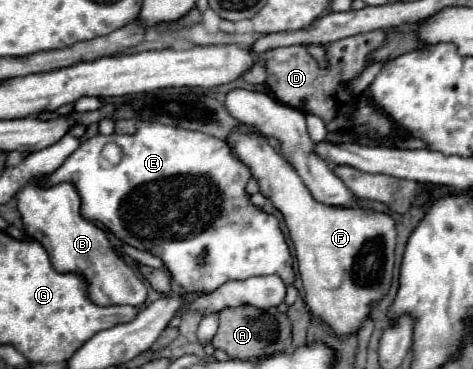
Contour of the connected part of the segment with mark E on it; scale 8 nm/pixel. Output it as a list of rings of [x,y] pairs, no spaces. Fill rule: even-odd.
[[[140,122],[132,136],[98,134],[84,140],[56,172],[46,176],[46,184],[72,182],[82,196],[84,218],[92,222],[98,220],[122,242],[158,256],[172,274],[172,280],[188,294],[214,292],[226,282],[268,274],[276,274],[286,286],[292,286],[296,272],[292,268],[292,254],[286,236],[282,234],[280,220],[250,202],[250,194],[246,192],[250,178],[250,168],[230,152],[226,142],[194,130],[158,126],[158,122]],[[108,142],[116,142],[122,148],[124,156],[118,164],[110,164],[102,156],[102,148]]]

